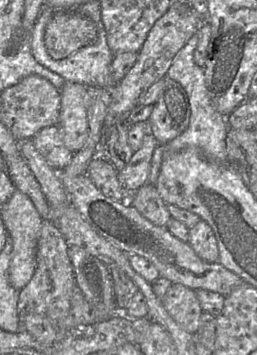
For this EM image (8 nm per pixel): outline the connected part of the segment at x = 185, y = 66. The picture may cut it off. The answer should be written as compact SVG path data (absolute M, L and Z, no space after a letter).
M196 32L187 44L177 53L167 71L167 76L178 82L186 91L190 102L191 116L189 126L180 136L165 145L158 145L155 148L151 159L151 170L147 181L153 185L157 182L161 164L165 158L165 153L175 153L189 147L196 147L209 160L221 164L228 163L226 135L229 126L226 122L226 118L213 107L205 84L203 69L194 61L194 50L197 47L198 39L199 37Z

